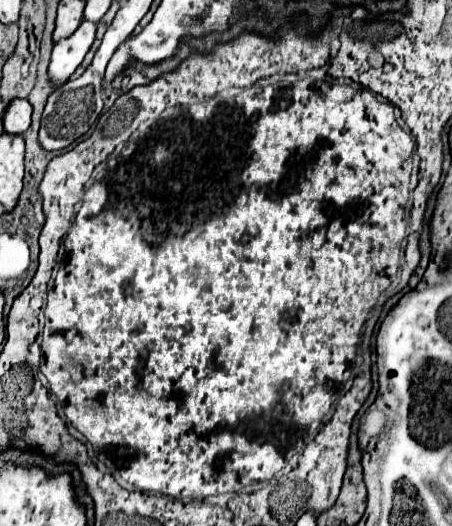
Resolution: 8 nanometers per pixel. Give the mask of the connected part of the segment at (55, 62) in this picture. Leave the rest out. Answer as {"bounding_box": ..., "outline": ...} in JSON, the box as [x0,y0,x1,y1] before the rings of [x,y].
{"bounding_box":[47,20,97,88],"outline":[[[83,20],[83,24],[73,36],[59,40],[53,46],[53,56],[51,56],[47,74],[51,84],[55,84],[55,88],[67,82],[75,72],[75,68],[83,62],[89,46],[95,40],[95,30],[97,30],[95,24],[87,24],[87,20]]]}

